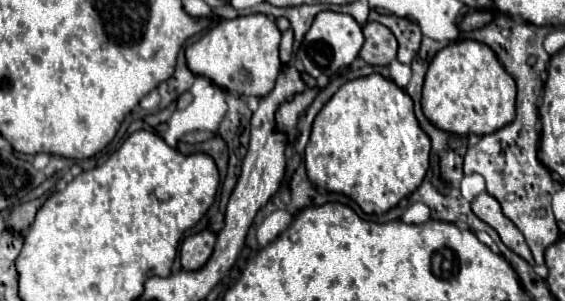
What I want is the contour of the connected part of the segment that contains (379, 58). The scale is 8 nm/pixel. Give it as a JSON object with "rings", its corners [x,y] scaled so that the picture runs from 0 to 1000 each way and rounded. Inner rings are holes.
{"rings":[[[650,73],[642,86],[642,113],[646,113],[646,146],[642,146],[635,186],[650,213],[674,219],[674,213],[688,213],[699,193],[703,133],[696,126],[688,93],[681,93],[671,73]]]}

